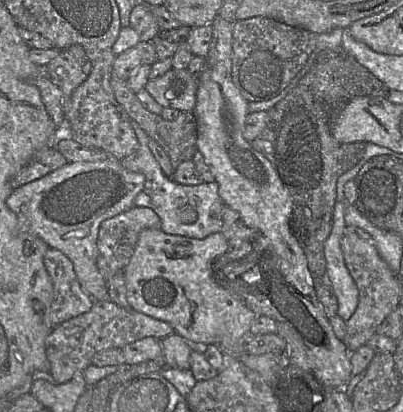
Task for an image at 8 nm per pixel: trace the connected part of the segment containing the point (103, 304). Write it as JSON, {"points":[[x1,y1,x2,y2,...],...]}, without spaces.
{"points":[[94,301,91,309,79,316,66,320,53,328,45,339,45,350,50,364,49,373,55,383,69,381,76,372,91,364,93,356,103,350,122,348,144,337,163,339,174,333,164,321,152,318,133,309,124,308,112,301]]}

